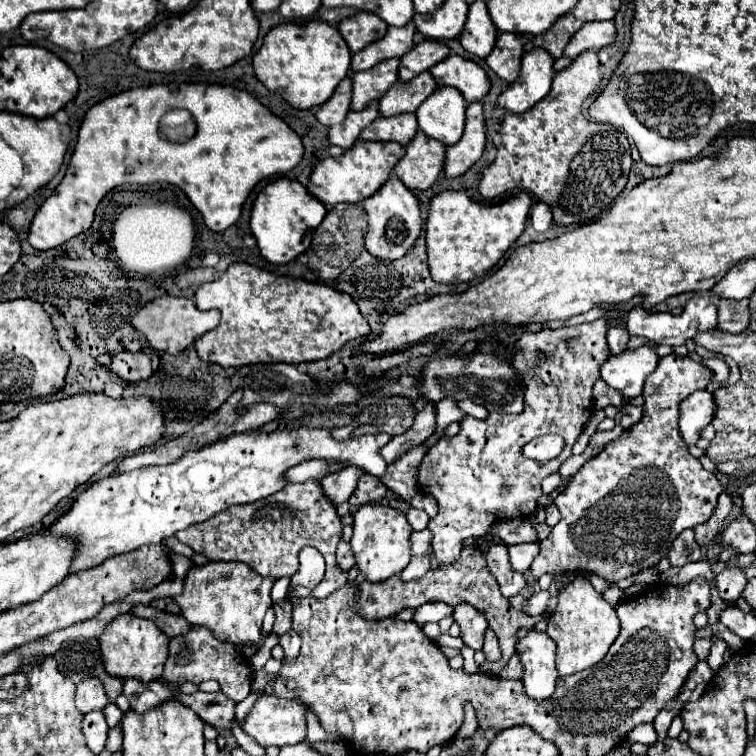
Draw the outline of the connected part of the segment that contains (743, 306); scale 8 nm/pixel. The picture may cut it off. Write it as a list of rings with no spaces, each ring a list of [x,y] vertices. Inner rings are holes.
[[[749,299],[719,301],[717,313],[719,313],[717,329],[729,333],[741,333],[749,325]]]

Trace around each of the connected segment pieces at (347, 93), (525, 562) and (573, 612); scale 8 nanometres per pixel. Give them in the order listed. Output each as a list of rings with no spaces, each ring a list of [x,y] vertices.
[[[347,75],[335,89],[335,93],[317,107],[317,121],[331,127],[335,123],[341,123],[345,115],[349,113],[349,103],[351,103],[351,77]]]
[[[521,543],[521,545],[509,545],[509,557],[511,557],[511,565],[515,571],[521,571],[525,573],[533,559],[537,557],[539,553],[539,543]]]
[[[575,579],[561,591],[559,605],[549,619],[545,633],[557,643],[555,663],[559,675],[567,677],[603,661],[615,637],[619,635],[619,619],[615,609],[605,601],[601,593],[593,589],[587,579]]]

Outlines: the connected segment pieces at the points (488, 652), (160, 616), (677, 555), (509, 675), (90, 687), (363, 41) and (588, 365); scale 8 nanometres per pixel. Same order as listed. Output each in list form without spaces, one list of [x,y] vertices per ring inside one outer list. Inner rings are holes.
[[[487,629],[485,631],[485,645],[483,645],[483,653],[489,661],[499,661],[501,659],[501,649],[499,649],[499,641],[495,637],[495,631]]]
[[[133,607],[133,613],[139,615],[139,617],[147,617],[151,621],[155,621],[155,625],[159,629],[163,629],[169,637],[175,637],[179,633],[185,633],[187,629],[191,629],[191,623],[187,623],[185,617],[181,615],[173,615],[173,613],[167,613],[167,611],[159,611],[155,607]]]
[[[685,529],[679,533],[679,537],[673,541],[671,549],[667,551],[667,559],[671,567],[683,567],[685,563],[699,561],[701,559],[701,547],[697,545],[693,537],[693,529]]]
[[[513,653],[511,659],[509,659],[509,663],[501,669],[499,677],[501,677],[501,679],[521,679],[521,675],[523,675],[523,665],[521,665],[521,661],[519,661],[519,655]]]
[[[87,679],[77,685],[75,705],[81,713],[89,713],[95,709],[103,709],[109,703],[109,697],[105,695],[103,683],[97,679]]]
[[[357,13],[353,17],[343,19],[337,25],[337,29],[343,35],[343,39],[347,41],[351,53],[357,53],[371,41],[381,39],[387,31],[387,23],[373,13]]]
[[[597,319],[593,323],[581,323],[575,327],[561,327],[561,329],[541,329],[535,333],[521,333],[521,335],[509,335],[505,339],[497,339],[495,335],[487,337],[479,343],[475,351],[479,353],[495,353],[499,345],[519,345],[519,353],[511,357],[511,365],[523,373],[523,385],[525,385],[525,409],[519,415],[505,415],[491,411],[487,419],[477,419],[471,415],[465,415],[459,425],[461,431],[453,437],[441,437],[423,457],[419,465],[419,487],[425,493],[431,493],[437,499],[439,513],[431,519],[431,525],[427,527],[433,533],[433,549],[437,555],[439,565],[453,563],[459,559],[459,553],[463,549],[463,541],[471,537],[485,535],[489,527],[503,519],[513,517],[529,517],[535,507],[537,499],[541,497],[541,481],[549,477],[551,473],[559,471],[559,465],[571,457],[571,447],[581,435],[591,411],[593,411],[593,385],[599,379],[599,365],[611,355],[607,349],[607,319]],[[539,435],[559,435],[565,439],[563,453],[547,463],[539,463],[533,459],[525,459],[521,455],[521,447],[529,443],[533,437]]]

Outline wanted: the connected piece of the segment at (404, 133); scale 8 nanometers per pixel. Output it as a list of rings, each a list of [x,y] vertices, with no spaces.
[[[401,113],[399,117],[383,117],[379,115],[367,129],[363,129],[361,139],[367,141],[397,141],[407,145],[417,133],[417,117],[415,113]]]

